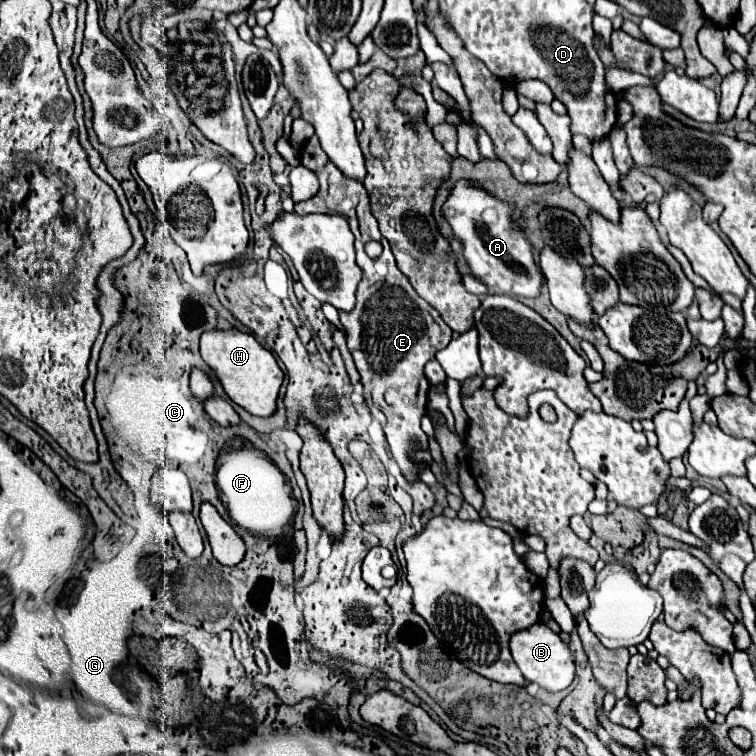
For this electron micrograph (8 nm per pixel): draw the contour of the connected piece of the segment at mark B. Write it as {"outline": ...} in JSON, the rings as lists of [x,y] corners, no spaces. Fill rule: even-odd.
{"outline":[[[534,624],[528,630],[520,630],[512,634],[510,650],[512,650],[512,658],[516,666],[520,668],[522,676],[528,682],[534,682],[548,692],[558,692],[570,686],[574,678],[574,658],[568,646],[560,640],[560,636],[554,634],[546,624]]]}

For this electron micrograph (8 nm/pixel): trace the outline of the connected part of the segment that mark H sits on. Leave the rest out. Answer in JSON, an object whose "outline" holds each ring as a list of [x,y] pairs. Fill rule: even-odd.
{"outline":[[[236,328],[204,332],[200,340],[200,352],[204,362],[218,376],[224,392],[232,398],[232,402],[256,416],[270,416],[276,410],[276,398],[284,374],[276,364],[272,352],[264,348],[252,334],[240,332]]]}

